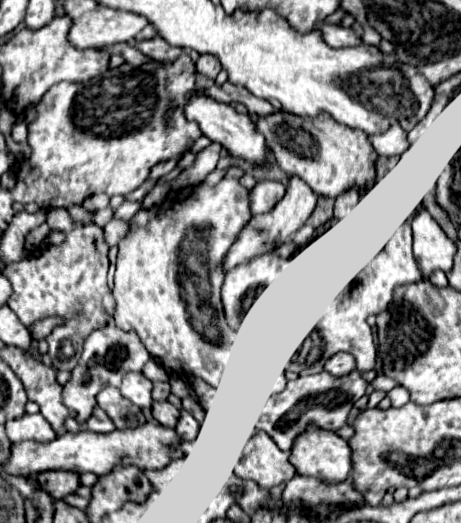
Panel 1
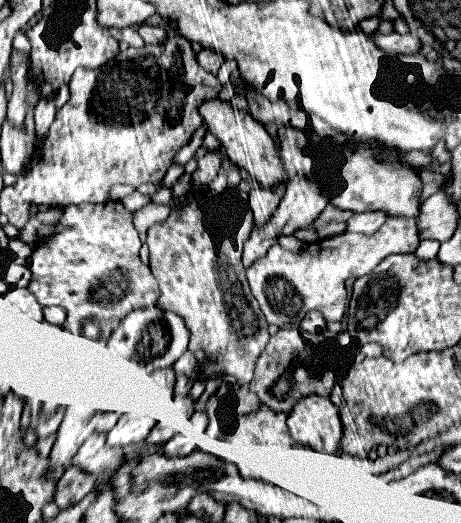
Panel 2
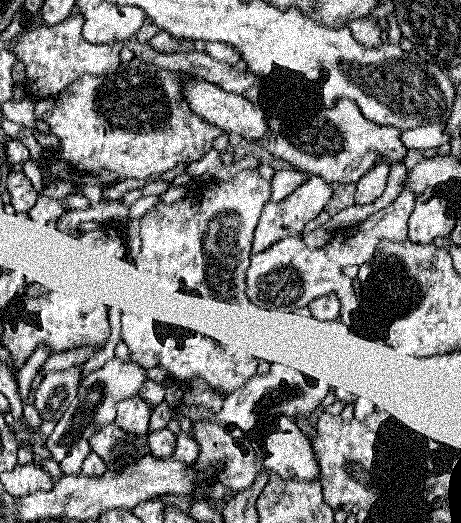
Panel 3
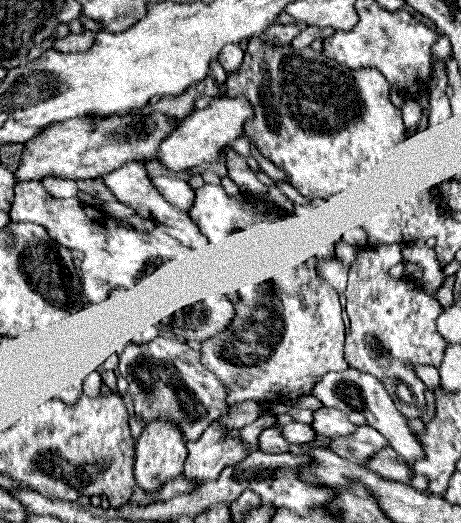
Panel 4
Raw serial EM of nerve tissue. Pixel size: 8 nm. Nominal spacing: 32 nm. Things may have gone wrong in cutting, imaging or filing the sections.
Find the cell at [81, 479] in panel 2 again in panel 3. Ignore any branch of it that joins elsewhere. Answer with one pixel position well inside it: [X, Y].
[93, 466]

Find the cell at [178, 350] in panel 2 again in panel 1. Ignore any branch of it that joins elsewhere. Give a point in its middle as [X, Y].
[111, 352]

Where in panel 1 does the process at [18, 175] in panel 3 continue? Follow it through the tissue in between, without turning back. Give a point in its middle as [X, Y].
[111, 133]

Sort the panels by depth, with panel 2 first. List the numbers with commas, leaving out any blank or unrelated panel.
2, 4, 1, 3

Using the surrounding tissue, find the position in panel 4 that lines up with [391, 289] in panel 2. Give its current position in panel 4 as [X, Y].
[33, 262]

